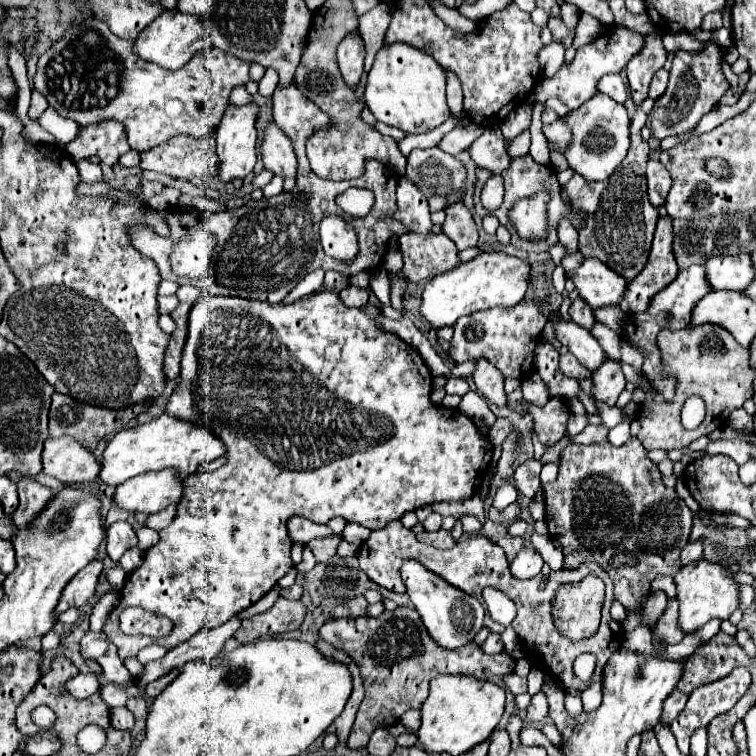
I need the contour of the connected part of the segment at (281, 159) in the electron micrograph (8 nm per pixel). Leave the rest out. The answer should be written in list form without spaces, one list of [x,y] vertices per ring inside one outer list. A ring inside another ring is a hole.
[[[275,125],[265,127],[265,137],[261,141],[261,157],[265,169],[281,177],[297,177],[297,157],[289,137]]]

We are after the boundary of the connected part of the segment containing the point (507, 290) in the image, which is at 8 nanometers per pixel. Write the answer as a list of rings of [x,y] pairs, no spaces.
[[[507,253],[477,255],[475,259],[433,277],[423,289],[419,313],[435,329],[441,329],[441,327],[455,325],[459,317],[475,313],[475,311],[485,311],[491,307],[513,307],[527,293],[525,273],[529,273],[529,263],[519,257],[513,257]]]

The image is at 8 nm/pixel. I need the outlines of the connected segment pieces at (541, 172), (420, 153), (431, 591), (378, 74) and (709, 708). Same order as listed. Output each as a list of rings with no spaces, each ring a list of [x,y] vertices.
[[[531,155],[513,159],[513,165],[509,169],[505,169],[501,173],[501,177],[505,181],[505,199],[503,199],[501,207],[491,211],[491,215],[495,215],[501,221],[501,225],[505,225],[509,229],[513,229],[513,225],[509,221],[509,209],[521,197],[531,197],[539,191],[559,193],[559,183],[557,183],[555,173],[549,167],[537,165],[531,159]]]
[[[437,147],[415,149],[407,157],[407,177],[425,193],[425,197],[441,195],[457,201],[455,191],[463,189],[465,167],[455,157]]]
[[[405,561],[405,565],[401,567],[401,577],[411,603],[415,605],[429,637],[433,637],[437,645],[441,645],[443,649],[459,649],[467,643],[473,643],[475,635],[483,627],[483,607],[475,597],[453,589],[449,583],[429,573],[423,565],[417,565],[417,561]]]
[[[407,43],[385,45],[377,51],[367,75],[363,99],[377,121],[411,135],[431,131],[449,119],[449,107],[445,101],[445,71],[429,53]]]
[[[739,667],[739,669],[733,669],[733,673],[729,673],[727,677],[723,679],[717,679],[709,685],[701,685],[701,689],[695,689],[691,695],[689,695],[689,701],[687,701],[687,707],[683,709],[683,713],[669,725],[675,739],[677,739],[677,747],[681,753],[689,755],[689,737],[693,735],[695,729],[699,727],[707,727],[717,715],[721,713],[727,713],[729,709],[735,707],[735,703],[741,699],[741,695],[747,691],[747,687],[751,685],[751,675],[745,667]]]

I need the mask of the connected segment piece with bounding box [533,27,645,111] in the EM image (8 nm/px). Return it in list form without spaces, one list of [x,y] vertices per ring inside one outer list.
[[[617,27],[615,31],[605,29],[605,35],[601,35],[597,41],[593,41],[585,47],[579,47],[575,59],[569,65],[561,67],[551,79],[539,81],[537,87],[533,89],[533,95],[537,101],[547,101],[549,97],[559,97],[561,101],[567,103],[567,107],[571,111],[579,109],[581,103],[585,103],[589,97],[593,97],[597,93],[597,81],[605,73],[621,73],[621,69],[629,63],[629,59],[641,51],[643,43],[645,43],[643,35],[629,31],[625,27]]]

